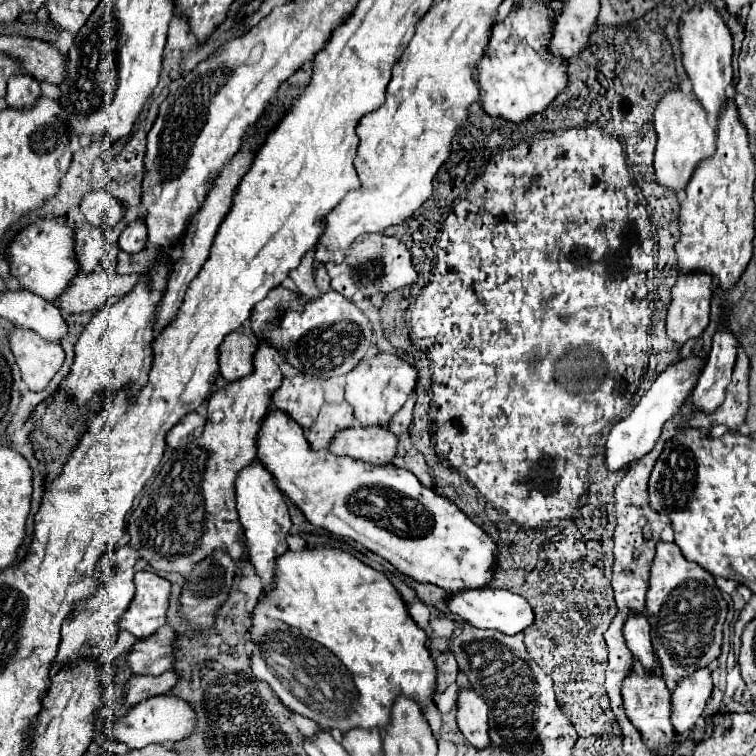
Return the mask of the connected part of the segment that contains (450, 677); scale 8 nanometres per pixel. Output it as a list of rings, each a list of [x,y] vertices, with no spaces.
[[[441,653],[435,659],[437,665],[437,693],[443,693],[451,683],[455,683],[455,677],[459,673],[457,661],[453,659],[451,653]]]

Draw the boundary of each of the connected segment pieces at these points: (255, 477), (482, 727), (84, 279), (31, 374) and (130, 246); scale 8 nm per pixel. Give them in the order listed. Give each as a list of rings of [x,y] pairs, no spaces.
[[[255,459],[251,465],[243,467],[235,481],[235,497],[237,497],[237,511],[239,521],[245,529],[245,541],[249,551],[249,561],[255,565],[257,573],[263,579],[263,587],[273,587],[273,569],[277,557],[287,549],[287,533],[291,529],[291,519],[287,511],[285,495],[279,491],[273,475],[263,467],[259,459]]]
[[[473,689],[457,691],[457,725],[465,739],[477,747],[489,747],[489,713],[487,703]]]
[[[77,273],[55,305],[67,313],[87,313],[99,311],[107,301],[117,301],[127,295],[129,289],[139,281],[139,273],[131,275],[107,275],[101,273]]]
[[[21,327],[9,333],[9,347],[21,369],[21,379],[31,391],[45,389],[65,359],[65,351],[59,343],[45,341],[35,331]]]
[[[141,219],[131,221],[119,237],[119,247],[127,253],[139,253],[145,247],[145,243],[147,243],[147,227]]]

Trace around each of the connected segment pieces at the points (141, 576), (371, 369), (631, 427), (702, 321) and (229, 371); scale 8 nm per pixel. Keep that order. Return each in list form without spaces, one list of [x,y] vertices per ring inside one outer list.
[[[153,571],[135,573],[135,597],[131,599],[125,615],[119,619],[121,631],[129,631],[137,639],[153,635],[165,625],[165,613],[169,607],[171,583]]]
[[[375,355],[367,361],[361,361],[345,375],[345,401],[353,407],[355,419],[363,427],[387,425],[389,419],[403,407],[417,383],[417,371],[397,355]]]
[[[701,353],[693,355],[693,359],[687,359],[685,363],[671,365],[667,371],[663,371],[655,379],[651,389],[641,397],[641,401],[633,407],[633,411],[611,427],[611,431],[607,435],[607,443],[605,443],[605,467],[609,473],[631,467],[635,461],[639,461],[645,453],[649,453],[655,447],[655,441],[661,435],[663,423],[667,419],[671,419],[679,411],[679,407],[685,403],[685,399],[691,395],[697,379],[701,375],[703,365],[705,365],[705,361],[701,359]]]
[[[703,271],[679,275],[671,289],[673,301],[667,313],[667,335],[669,339],[683,345],[687,339],[701,337],[709,323],[711,287],[713,277]]]
[[[239,327],[229,333],[219,347],[219,367],[227,381],[241,379],[253,371],[253,353],[257,347],[257,337],[251,327]]]

